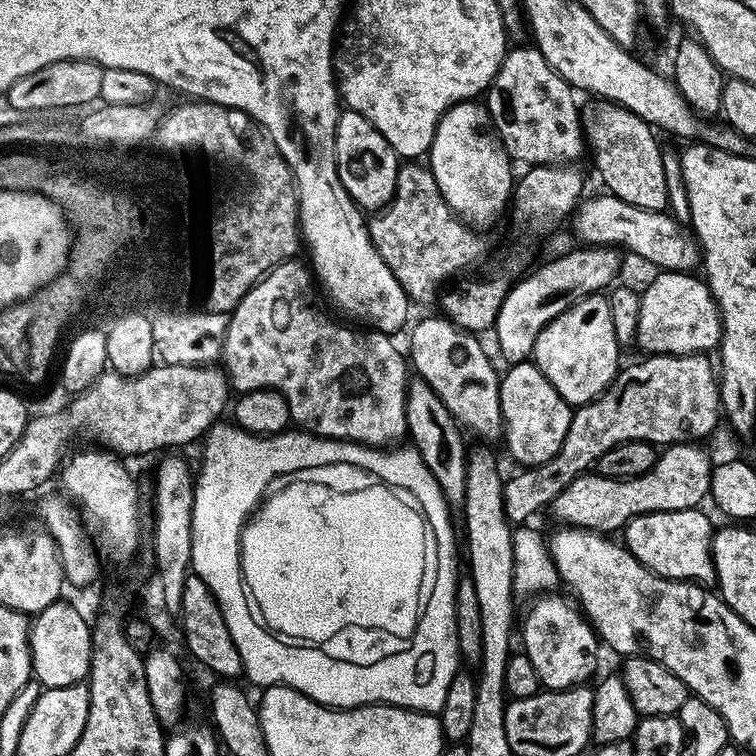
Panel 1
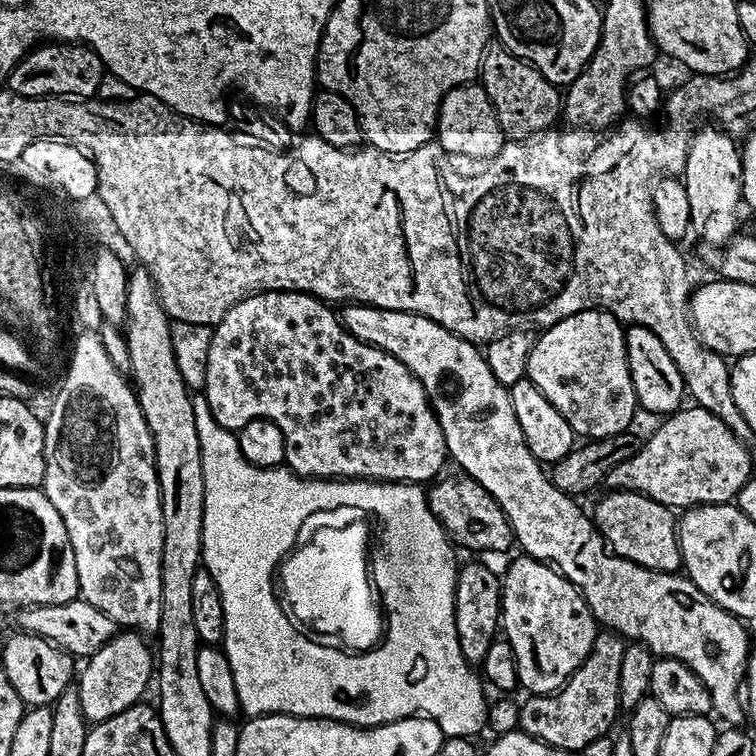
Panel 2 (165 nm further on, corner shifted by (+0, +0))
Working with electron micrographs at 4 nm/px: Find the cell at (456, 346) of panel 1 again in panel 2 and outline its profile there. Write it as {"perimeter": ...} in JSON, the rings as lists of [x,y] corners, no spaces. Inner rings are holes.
{"perimeter":[[[359,302],[349,303],[343,308],[345,310],[340,314],[341,323],[352,336],[398,358],[422,382],[432,410],[438,418],[451,461],[461,467],[459,469],[463,475],[474,477],[496,499],[498,506],[502,506],[518,548],[520,544],[519,551],[557,568],[582,594],[597,625],[615,632],[625,641],[645,644],[653,657],[677,660],[690,666],[690,670],[694,670],[694,674],[702,678],[702,686],[706,686],[710,694],[712,712],[720,715],[725,720],[725,725],[743,725],[746,720],[746,704],[742,699],[742,689],[750,651],[748,632],[744,629],[747,627],[731,612],[705,598],[704,592],[698,590],[696,583],[688,579],[687,575],[655,572],[610,551],[604,543],[604,537],[596,529],[593,517],[589,513],[587,516],[576,505],[579,503],[573,497],[558,490],[558,486],[552,484],[545,465],[530,454],[518,418],[514,417],[511,391],[498,382],[483,351],[472,341],[462,339],[424,315]]]}

